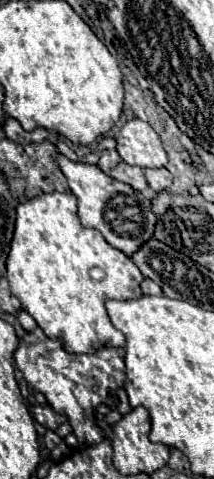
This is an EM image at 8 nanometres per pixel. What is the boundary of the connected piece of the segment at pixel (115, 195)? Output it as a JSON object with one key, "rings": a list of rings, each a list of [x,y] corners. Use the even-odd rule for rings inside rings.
{"rings":[[[64,155],[58,157],[58,165],[68,179],[70,191],[78,199],[78,217],[84,227],[98,229],[114,249],[128,257],[132,257],[146,241],[152,239],[158,217],[152,211],[150,199],[146,199],[140,191],[104,175],[96,165],[72,163]]]}

